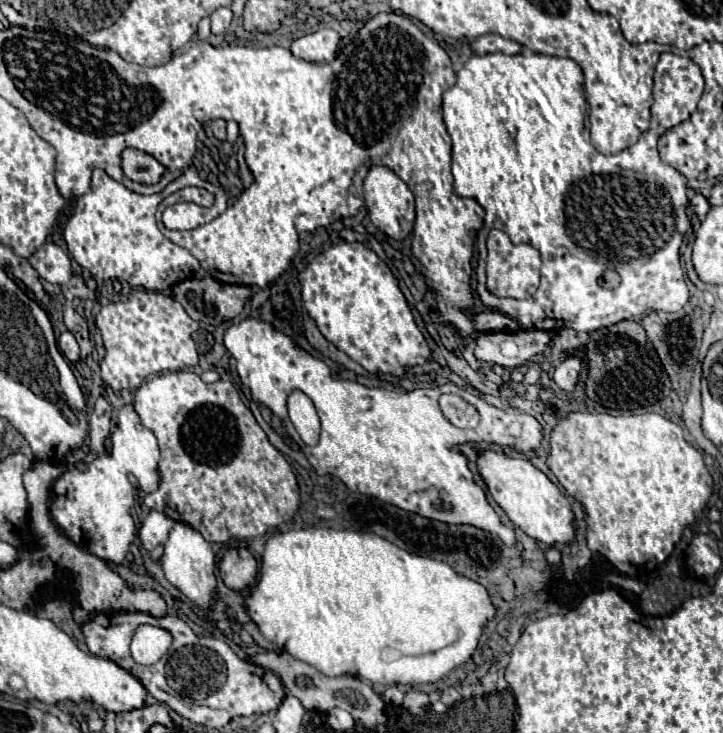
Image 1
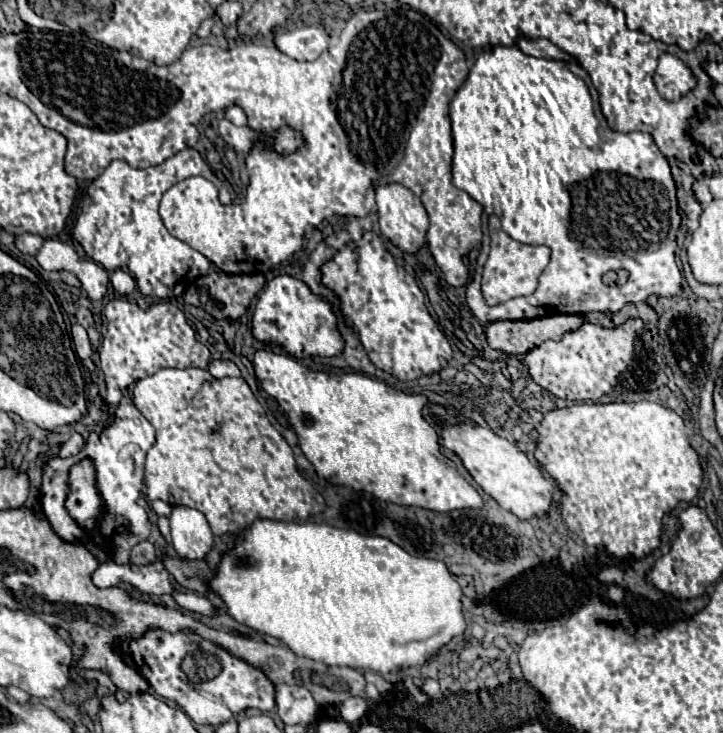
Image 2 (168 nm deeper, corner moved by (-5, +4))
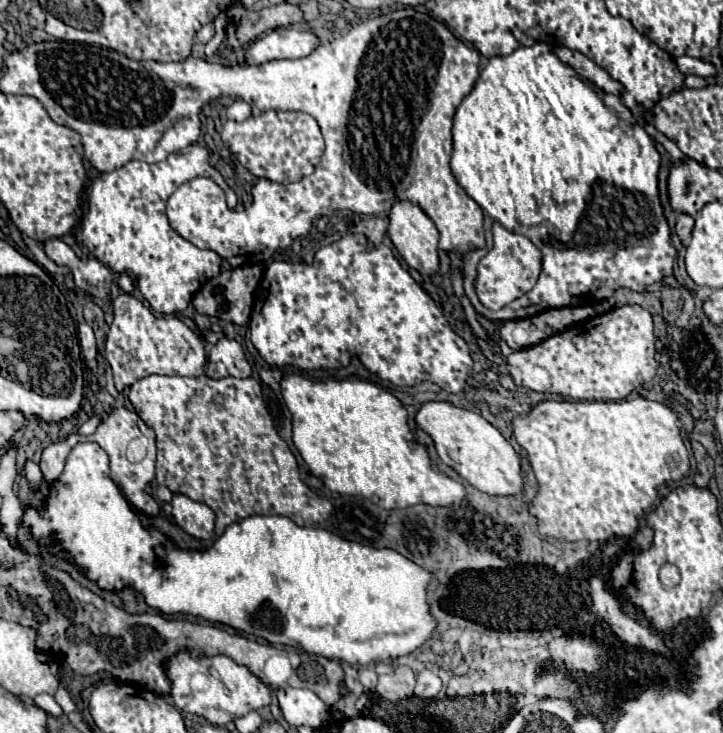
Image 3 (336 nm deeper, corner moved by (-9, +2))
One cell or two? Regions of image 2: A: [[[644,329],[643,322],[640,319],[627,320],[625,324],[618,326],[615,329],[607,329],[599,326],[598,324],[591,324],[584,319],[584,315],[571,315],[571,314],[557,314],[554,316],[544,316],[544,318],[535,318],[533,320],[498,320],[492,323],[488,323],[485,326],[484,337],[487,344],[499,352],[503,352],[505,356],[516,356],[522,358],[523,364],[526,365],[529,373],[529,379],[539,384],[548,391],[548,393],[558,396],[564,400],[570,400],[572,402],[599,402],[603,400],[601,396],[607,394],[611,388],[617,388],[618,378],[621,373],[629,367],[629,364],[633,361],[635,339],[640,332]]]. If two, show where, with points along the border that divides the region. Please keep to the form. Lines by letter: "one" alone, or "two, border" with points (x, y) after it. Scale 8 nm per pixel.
A: two, border (585, 320), (576, 329), (568, 331), (560, 339), (548, 339), (533, 347), (522, 359)

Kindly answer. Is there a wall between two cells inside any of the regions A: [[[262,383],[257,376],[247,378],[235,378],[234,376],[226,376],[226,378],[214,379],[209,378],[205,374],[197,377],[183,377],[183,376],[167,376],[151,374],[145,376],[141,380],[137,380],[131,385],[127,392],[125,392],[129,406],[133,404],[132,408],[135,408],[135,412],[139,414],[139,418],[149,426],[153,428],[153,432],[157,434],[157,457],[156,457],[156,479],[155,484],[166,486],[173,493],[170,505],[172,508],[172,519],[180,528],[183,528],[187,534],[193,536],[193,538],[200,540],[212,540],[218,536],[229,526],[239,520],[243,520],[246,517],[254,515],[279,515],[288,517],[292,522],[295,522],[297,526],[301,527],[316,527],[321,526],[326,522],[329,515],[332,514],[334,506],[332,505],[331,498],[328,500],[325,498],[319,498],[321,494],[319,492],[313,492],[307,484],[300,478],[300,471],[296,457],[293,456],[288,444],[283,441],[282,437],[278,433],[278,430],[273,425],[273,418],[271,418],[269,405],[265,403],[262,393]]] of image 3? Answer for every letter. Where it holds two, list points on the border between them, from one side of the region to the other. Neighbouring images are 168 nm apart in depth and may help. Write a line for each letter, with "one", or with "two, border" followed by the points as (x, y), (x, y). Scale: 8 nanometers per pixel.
A: two, border (173, 493), (184, 493), (192, 499), (202, 501), (214, 513), (213, 535), (215, 537)

